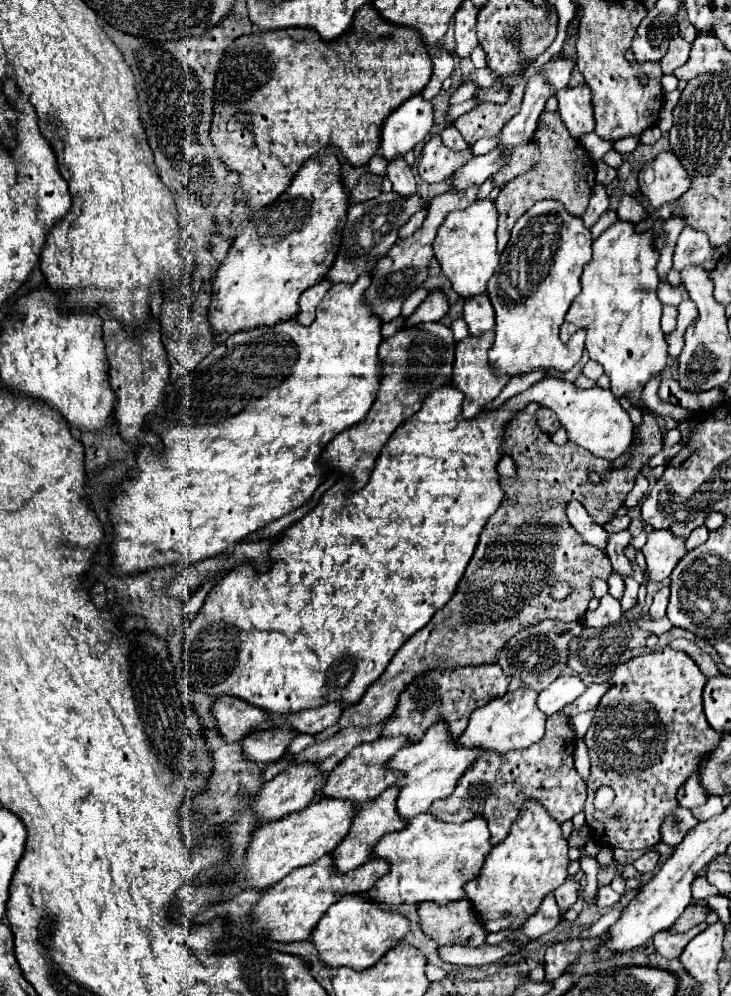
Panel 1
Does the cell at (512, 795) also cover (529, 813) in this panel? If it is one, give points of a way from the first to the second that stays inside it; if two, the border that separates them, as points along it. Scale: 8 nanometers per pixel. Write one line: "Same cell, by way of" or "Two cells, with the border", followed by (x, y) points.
Two cells, with the border (493, 847), (500, 845), (508, 837), (510, 828), (516, 821), (520, 808), (524, 805), (525, 801), (533, 800), (538, 802), (556, 822), (561, 824)

